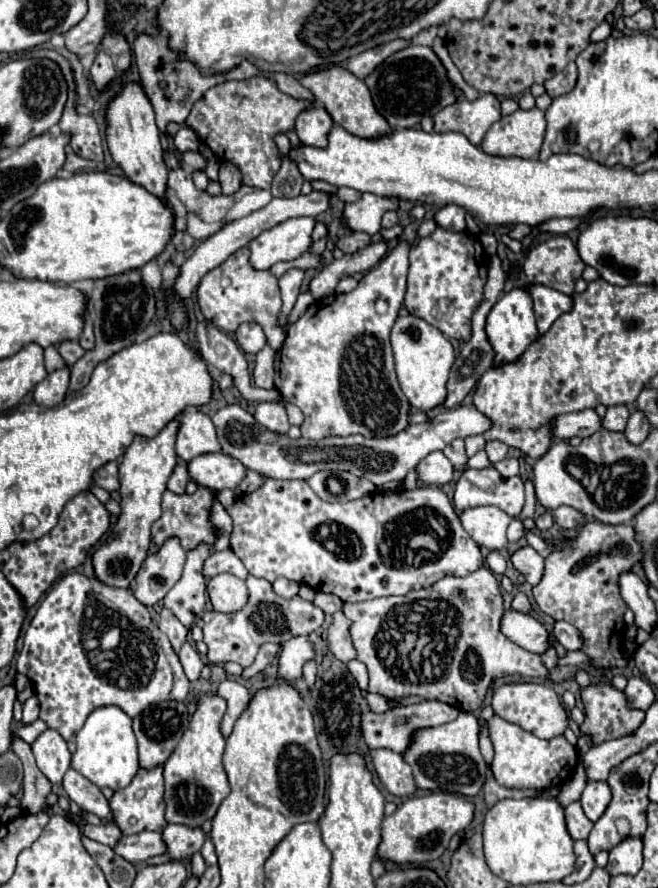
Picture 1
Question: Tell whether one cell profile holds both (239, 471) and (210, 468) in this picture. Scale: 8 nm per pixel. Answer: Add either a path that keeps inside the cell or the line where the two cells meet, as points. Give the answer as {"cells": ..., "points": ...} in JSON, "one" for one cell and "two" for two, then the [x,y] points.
{"cells":"one","points":[[213,463]]}

